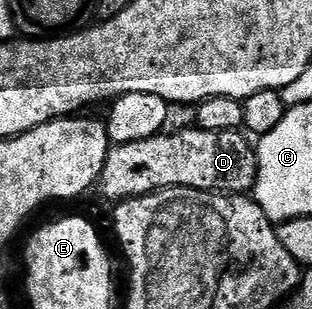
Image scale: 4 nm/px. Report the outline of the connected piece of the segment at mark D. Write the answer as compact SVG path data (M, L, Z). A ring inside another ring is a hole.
M199 126L161 134L142 142L112 144L98 189L111 202L132 200L163 188L193 188L221 194L248 194L255 189L260 167L253 141L243 131L211 132Z

